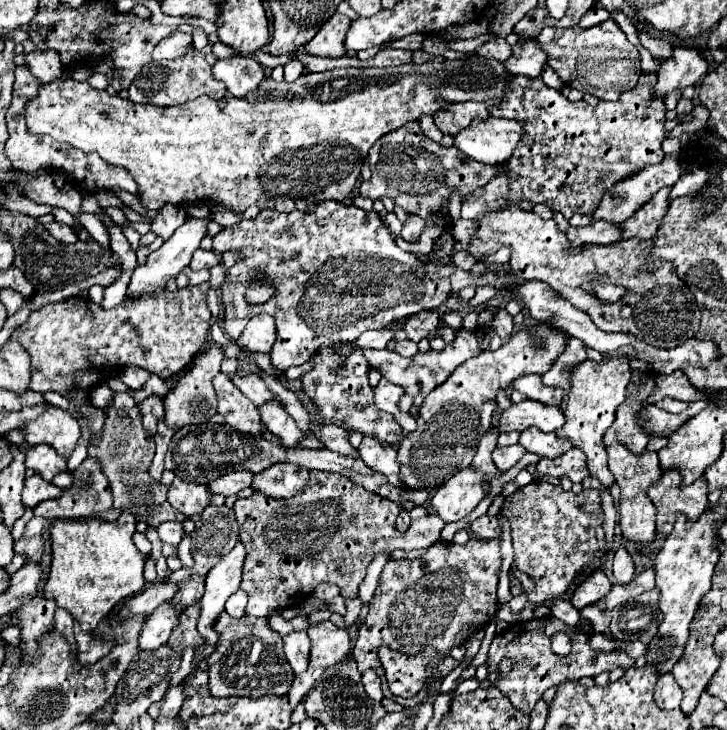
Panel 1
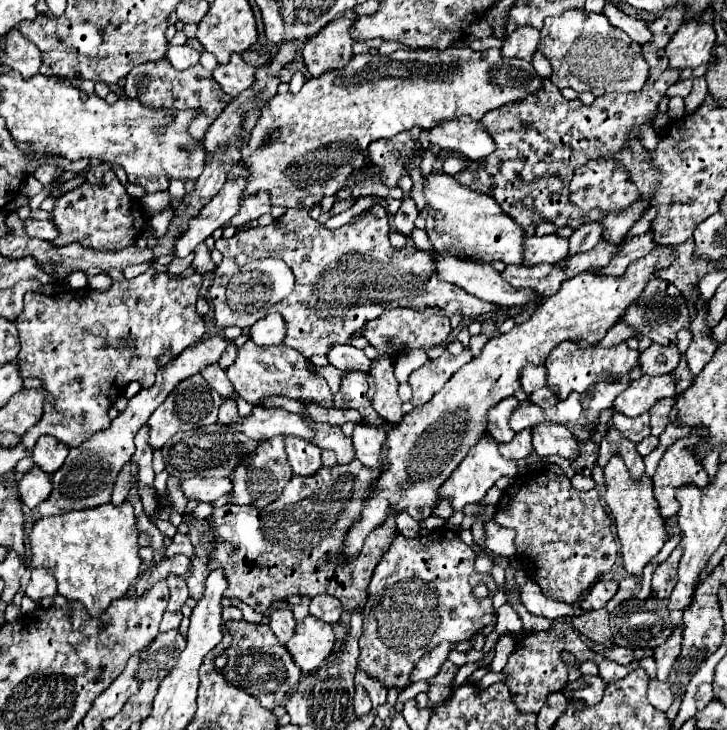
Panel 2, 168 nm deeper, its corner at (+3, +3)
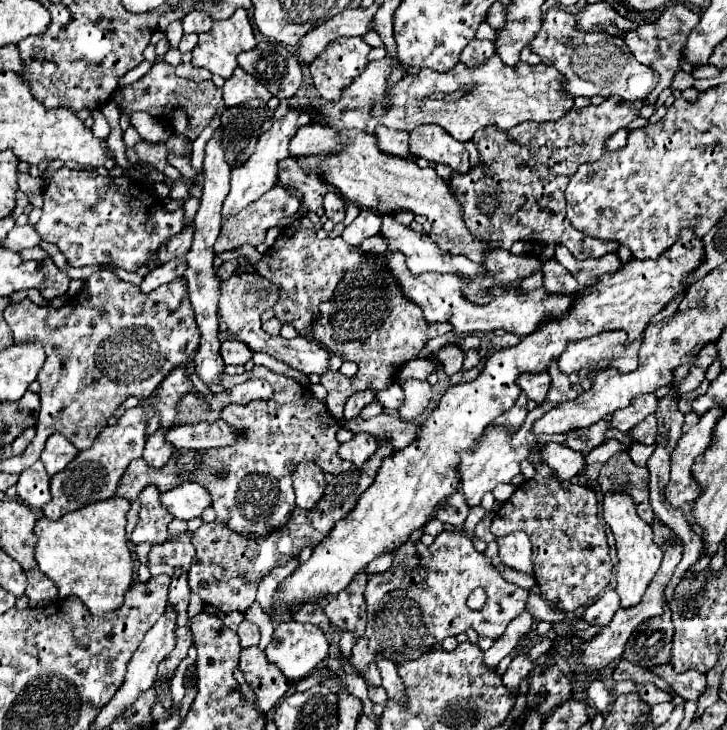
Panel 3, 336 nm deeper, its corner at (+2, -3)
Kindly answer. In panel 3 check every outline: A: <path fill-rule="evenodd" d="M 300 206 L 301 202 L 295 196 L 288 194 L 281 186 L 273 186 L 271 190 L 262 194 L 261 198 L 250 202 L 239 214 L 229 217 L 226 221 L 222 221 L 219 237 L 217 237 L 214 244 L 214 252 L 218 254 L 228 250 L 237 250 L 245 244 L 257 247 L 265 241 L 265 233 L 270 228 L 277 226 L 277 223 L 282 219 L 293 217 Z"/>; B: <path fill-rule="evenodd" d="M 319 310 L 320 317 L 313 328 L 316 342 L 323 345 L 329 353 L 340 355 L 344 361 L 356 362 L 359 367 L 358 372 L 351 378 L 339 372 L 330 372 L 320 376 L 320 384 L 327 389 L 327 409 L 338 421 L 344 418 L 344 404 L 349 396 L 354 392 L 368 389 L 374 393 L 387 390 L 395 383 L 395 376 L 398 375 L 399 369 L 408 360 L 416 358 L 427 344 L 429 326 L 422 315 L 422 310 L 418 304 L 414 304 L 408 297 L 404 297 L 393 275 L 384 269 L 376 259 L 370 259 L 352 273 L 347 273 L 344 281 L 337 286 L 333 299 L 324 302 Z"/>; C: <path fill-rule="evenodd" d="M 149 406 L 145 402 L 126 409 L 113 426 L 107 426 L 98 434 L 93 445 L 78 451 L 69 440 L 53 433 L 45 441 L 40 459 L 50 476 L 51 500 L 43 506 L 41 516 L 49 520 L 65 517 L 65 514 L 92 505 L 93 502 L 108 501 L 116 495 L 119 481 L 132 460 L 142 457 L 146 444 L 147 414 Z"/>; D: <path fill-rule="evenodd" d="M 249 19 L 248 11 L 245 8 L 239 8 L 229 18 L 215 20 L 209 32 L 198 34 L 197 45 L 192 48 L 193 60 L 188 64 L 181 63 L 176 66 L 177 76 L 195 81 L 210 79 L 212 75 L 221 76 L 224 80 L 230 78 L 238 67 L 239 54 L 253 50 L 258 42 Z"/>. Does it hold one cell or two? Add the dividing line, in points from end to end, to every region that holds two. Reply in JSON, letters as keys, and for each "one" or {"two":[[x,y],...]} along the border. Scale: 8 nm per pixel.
{"A":"one","B":"one","C":{"two":[[78,451],[65,467],[50,477]]},"D":{"two":[[191,61],[194,65],[205,67],[211,75]]}}

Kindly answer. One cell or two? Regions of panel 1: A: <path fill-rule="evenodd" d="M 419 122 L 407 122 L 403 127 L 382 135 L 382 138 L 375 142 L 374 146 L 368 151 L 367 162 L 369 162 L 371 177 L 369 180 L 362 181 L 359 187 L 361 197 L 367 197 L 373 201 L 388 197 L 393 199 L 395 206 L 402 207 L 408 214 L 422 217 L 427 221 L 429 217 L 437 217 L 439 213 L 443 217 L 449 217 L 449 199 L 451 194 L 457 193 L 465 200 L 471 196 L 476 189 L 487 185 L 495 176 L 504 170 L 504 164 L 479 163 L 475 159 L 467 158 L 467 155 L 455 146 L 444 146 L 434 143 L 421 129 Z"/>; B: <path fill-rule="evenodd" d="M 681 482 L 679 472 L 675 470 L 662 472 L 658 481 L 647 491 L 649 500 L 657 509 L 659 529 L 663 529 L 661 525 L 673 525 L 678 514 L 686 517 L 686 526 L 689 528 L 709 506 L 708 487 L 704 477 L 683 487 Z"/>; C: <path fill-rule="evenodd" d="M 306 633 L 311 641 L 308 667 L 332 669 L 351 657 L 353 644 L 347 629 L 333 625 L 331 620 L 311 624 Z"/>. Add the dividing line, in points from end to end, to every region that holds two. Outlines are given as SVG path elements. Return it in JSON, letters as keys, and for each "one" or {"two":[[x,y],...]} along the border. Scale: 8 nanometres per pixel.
{"A":"one","B":"one","C":"one"}

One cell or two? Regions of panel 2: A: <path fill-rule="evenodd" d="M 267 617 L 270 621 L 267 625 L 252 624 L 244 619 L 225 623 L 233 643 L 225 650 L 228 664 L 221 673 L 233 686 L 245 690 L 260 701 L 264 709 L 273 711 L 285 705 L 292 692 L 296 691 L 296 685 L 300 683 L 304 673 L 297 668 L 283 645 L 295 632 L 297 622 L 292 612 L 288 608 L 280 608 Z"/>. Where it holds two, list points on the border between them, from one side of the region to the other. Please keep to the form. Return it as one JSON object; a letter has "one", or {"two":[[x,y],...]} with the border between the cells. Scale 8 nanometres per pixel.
{"A":{"two":[[268,625],[269,629],[282,644]]}}

